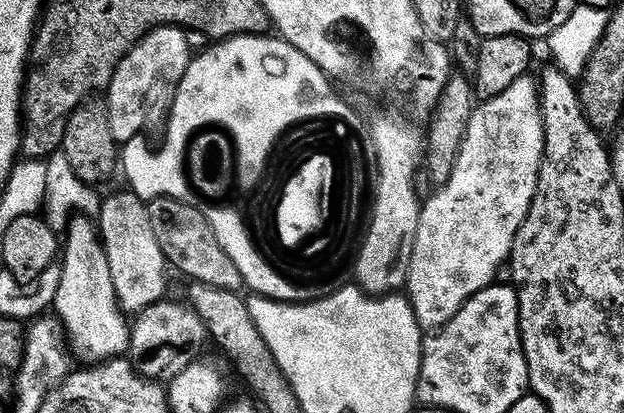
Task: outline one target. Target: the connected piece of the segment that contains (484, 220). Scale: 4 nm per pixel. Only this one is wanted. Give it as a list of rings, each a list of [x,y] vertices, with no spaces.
[[[526,74],[515,78],[515,82],[511,82],[503,94],[495,94],[474,107],[467,122],[467,134],[463,134],[463,142],[451,170],[451,178],[447,178],[447,182],[434,191],[437,193],[421,205],[404,291],[422,329],[436,330],[446,324],[463,306],[463,302],[494,283],[496,276],[493,275],[508,261],[515,234],[533,201],[543,158],[539,84],[531,77]]]

